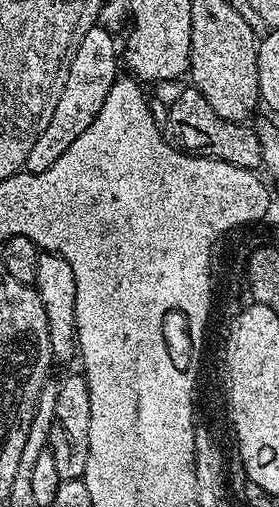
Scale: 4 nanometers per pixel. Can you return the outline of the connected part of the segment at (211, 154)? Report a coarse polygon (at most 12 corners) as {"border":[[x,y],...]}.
{"border":[[192,85],[168,107],[187,152],[252,172],[253,126],[224,121]]}

